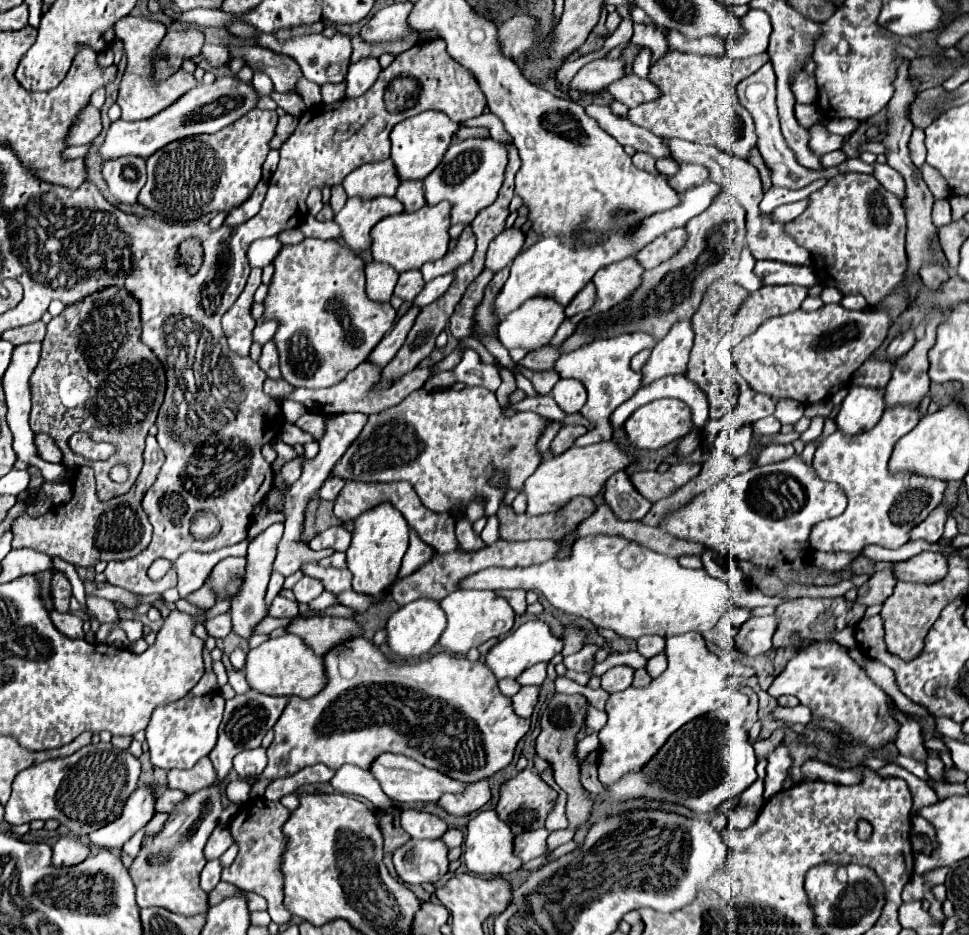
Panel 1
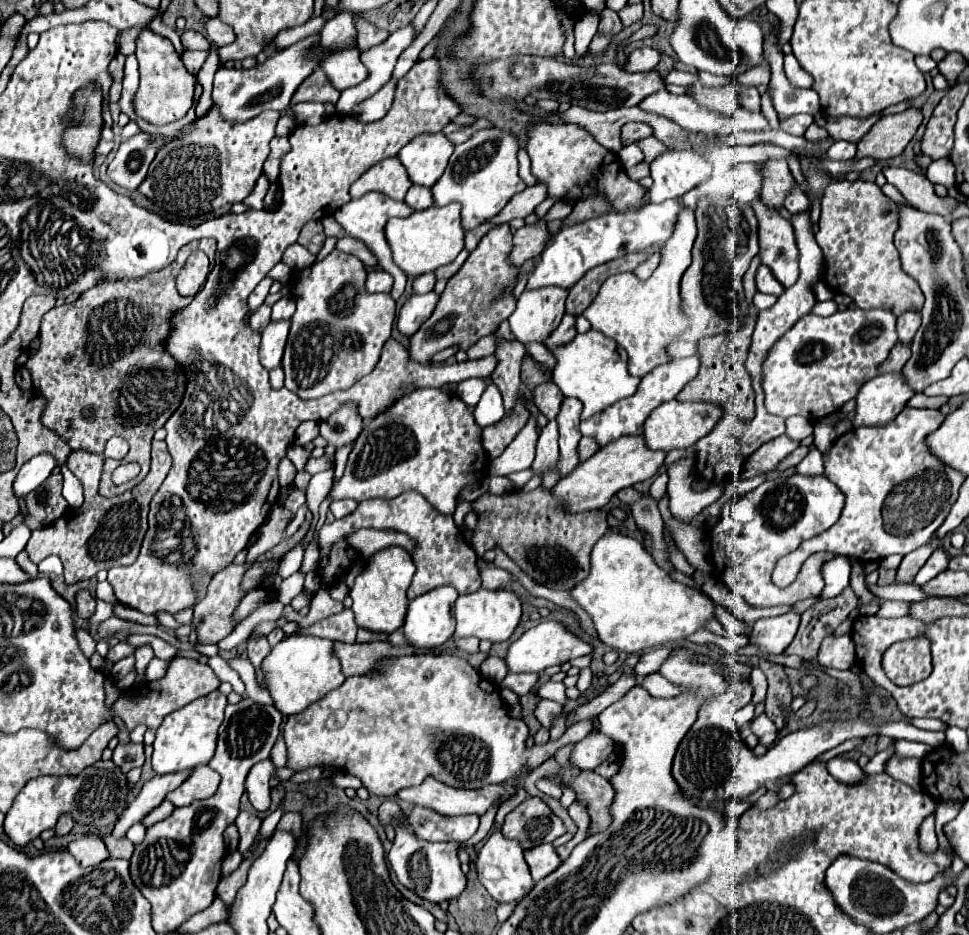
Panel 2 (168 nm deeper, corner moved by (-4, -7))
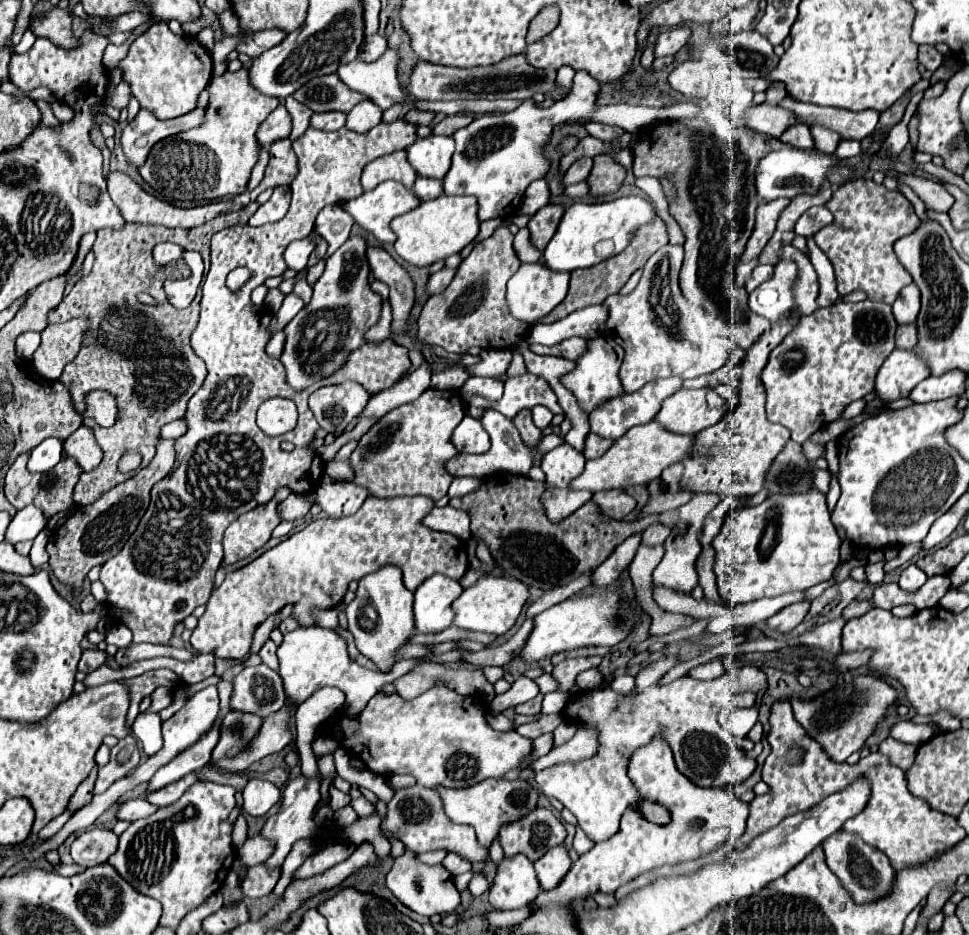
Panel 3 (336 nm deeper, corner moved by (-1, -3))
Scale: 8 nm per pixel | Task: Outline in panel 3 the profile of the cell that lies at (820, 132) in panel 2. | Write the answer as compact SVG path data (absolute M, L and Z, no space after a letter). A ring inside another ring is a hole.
M813 125L811 127L811 133L813 133L813 139L815 139L815 147L819 151L825 151L825 153L835 153L837 145L841 143L841 135L833 129L827 129L823 125Z

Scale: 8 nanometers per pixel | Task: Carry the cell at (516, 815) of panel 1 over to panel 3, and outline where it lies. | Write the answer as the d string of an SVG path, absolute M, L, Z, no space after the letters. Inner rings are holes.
M537 807L537 811L521 819L521 823L501 827L499 843L505 851L505 857L523 853L531 861L537 861L549 849L561 845L565 841L565 835L567 833L561 821L551 811Z

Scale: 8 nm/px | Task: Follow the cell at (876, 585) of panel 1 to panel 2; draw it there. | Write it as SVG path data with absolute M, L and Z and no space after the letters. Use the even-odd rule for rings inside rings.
M924 545L924 547L920 547L920 549L908 553L908 555L902 559L902 563L900 563L898 571L896 571L896 581L894 581L894 583L906 583L906 585L914 583L916 573L918 573L920 567L928 561L928 557L932 555L932 551L934 551L934 549L932 549L930 545Z

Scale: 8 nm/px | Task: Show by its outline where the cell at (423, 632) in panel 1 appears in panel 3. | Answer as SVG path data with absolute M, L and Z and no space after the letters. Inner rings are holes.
M433 575L415 589L415 625L421 633L439 633L447 629L455 611L451 603L461 595L459 581L447 575Z

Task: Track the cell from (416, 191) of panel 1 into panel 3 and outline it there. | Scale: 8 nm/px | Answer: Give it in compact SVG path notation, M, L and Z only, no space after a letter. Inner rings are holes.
M417 177L413 191L419 195L419 199L429 201L435 199L443 193L443 181L441 179L427 179L427 177Z

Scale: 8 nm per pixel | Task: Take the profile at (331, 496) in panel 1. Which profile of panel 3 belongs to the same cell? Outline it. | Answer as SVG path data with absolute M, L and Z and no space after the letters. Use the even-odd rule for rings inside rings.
M321 483L315 491L317 505L329 515L329 517L345 517L353 515L363 501L367 499L369 491L361 485L351 485L351 483Z

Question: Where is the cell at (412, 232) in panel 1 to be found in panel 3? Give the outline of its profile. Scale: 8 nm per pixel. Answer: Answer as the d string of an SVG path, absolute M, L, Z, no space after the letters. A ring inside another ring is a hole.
M441 195L431 201L423 201L417 209L393 219L391 227L397 235L395 251L407 263L415 267L427 267L439 259L459 253L479 233L477 199L467 195Z

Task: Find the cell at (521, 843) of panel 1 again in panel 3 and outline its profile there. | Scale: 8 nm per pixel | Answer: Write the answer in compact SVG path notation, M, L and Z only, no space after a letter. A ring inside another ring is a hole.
M563 845L553 847L553 851L547 851L547 855L535 863L535 871L537 871L537 879L539 879L541 887L545 891L555 889L561 883L561 879L565 877L565 873L569 871L571 863L573 861Z

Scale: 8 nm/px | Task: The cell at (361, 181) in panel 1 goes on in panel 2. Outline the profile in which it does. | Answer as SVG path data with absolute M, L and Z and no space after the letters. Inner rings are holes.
M398 157L384 159L370 167L352 187L350 197L360 197L368 191L378 191L382 195L388 195L394 201L402 201L412 181L408 179L408 173L404 171L404 165L398 161Z

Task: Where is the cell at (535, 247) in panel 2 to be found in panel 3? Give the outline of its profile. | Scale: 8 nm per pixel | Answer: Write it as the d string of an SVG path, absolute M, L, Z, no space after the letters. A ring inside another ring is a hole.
M545 205L543 209L539 209L531 221L529 221L529 231L531 231L531 241L533 245L543 251L549 243L549 239L555 235L555 229L557 229L557 223L561 221L563 217L563 205Z

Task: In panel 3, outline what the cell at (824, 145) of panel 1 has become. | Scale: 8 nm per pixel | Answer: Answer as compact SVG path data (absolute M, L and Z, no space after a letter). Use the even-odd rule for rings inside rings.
M843 139L841 145L835 151L835 155L841 155L841 157L855 157L859 153L861 153L861 143L859 141L851 141L851 139Z

